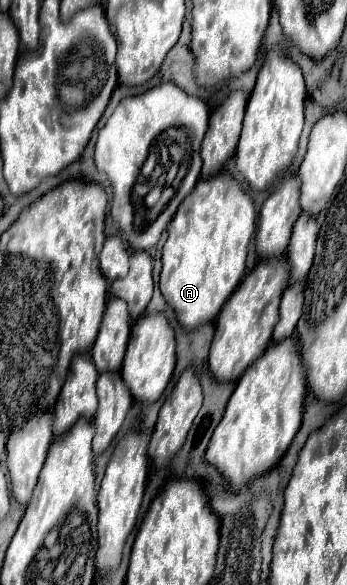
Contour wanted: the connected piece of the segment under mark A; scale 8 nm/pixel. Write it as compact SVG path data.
M220 171L214 179L200 179L194 191L184 199L168 225L168 239L162 251L162 273L160 273L160 291L166 303L176 311L178 321L186 329L196 329L204 323L216 319L220 307L232 295L236 285L244 277L248 243L256 229L256 211L252 197L242 191L240 183L230 177L228 171Z

